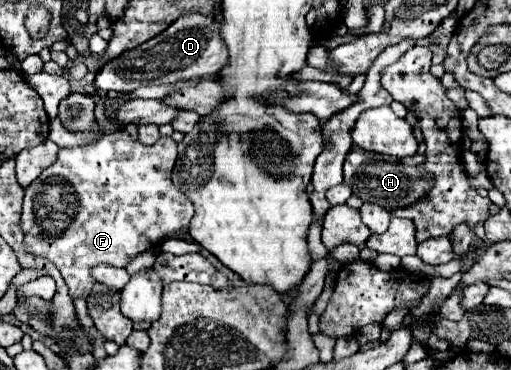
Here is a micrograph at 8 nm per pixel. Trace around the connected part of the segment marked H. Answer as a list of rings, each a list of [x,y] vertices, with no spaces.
[[[353,146],[345,158],[343,182],[351,186],[353,194],[357,194],[363,202],[379,202],[379,206],[389,212],[399,206],[411,206],[411,202],[423,198],[423,194],[427,194],[427,186],[431,186],[431,182],[423,178],[423,170],[419,170],[419,166],[405,166],[401,158],[359,150],[359,146]]]

